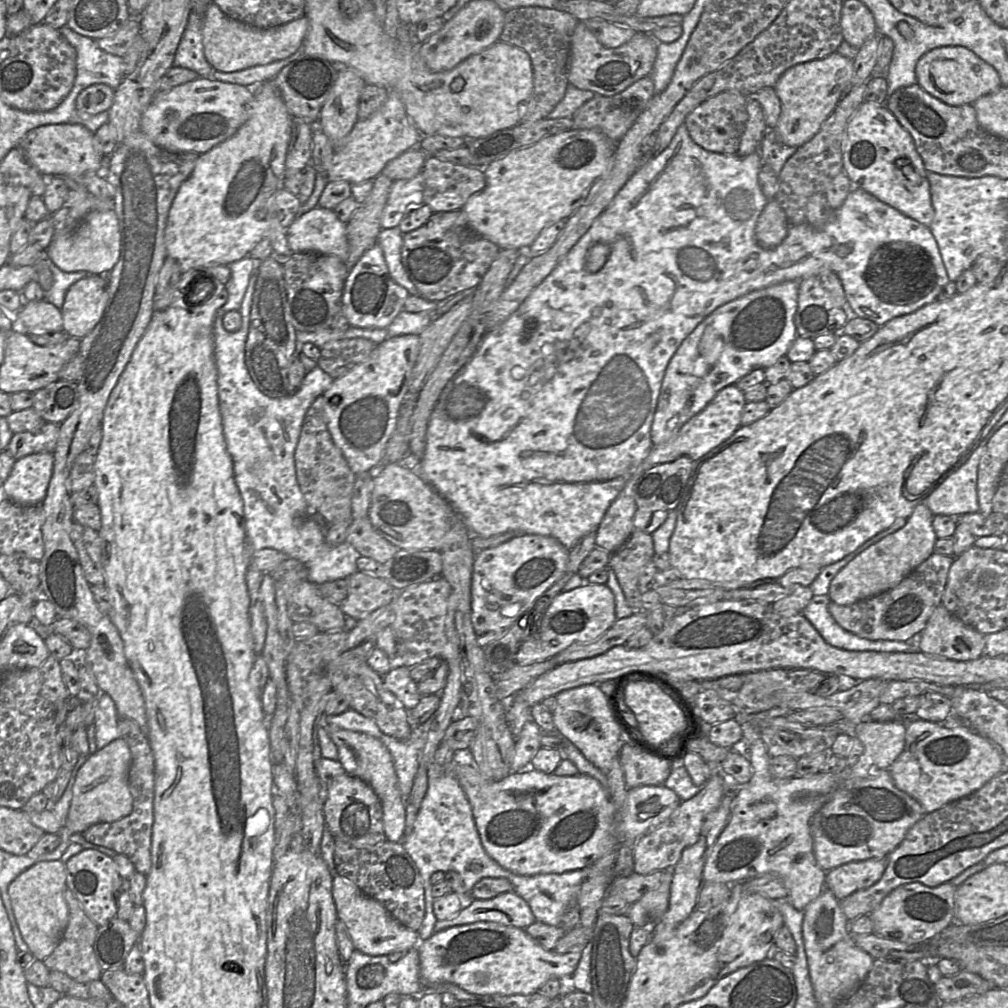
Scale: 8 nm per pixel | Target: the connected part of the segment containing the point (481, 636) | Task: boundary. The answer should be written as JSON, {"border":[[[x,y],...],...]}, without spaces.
{"border":[[[525,534],[475,554],[471,581],[471,620],[480,647],[486,647],[505,634],[562,576],[569,551],[553,537]]]}

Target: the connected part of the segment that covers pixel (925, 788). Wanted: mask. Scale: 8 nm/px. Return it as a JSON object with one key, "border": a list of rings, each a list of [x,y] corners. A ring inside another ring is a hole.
{"border":[[[913,717],[906,723],[905,747],[888,768],[895,786],[917,800],[925,813],[972,794],[1006,768],[1000,749],[967,725],[945,727]]]}

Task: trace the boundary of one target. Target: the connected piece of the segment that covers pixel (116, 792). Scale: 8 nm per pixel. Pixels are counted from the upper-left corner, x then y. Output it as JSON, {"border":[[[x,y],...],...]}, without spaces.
{"border":[[[123,738],[113,740],[88,756],[76,776],[66,824],[57,833],[62,841],[69,841],[71,835],[82,833],[94,824],[114,822],[132,812],[133,798],[129,790],[131,761],[130,748]]]}

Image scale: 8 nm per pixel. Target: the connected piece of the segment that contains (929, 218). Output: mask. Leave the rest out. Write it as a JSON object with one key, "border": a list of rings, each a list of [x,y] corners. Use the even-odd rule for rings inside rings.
{"border":[[[864,101],[849,122],[846,139],[843,147],[843,172],[847,174],[854,187],[861,188],[880,201],[899,210],[904,215],[911,217],[919,223],[930,226],[934,219],[934,208],[931,201],[930,184],[926,179],[928,173],[923,160],[916,150],[914,140],[910,133],[899,123],[894,114],[886,107],[885,103]],[[910,165],[919,175],[920,181],[914,184],[906,179],[904,167]]]}

